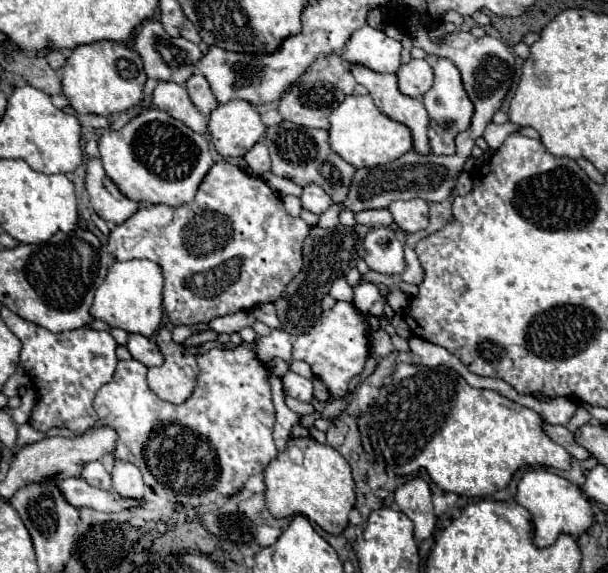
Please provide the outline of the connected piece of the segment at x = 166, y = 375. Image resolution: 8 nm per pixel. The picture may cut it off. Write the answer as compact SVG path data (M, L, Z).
M161 329L155 335L155 343L159 345L165 363L161 367L153 367L147 373L149 389L169 401L169 403L183 403L195 389L197 381L197 361L195 361L195 347L183 349L183 345L173 343L171 331Z

